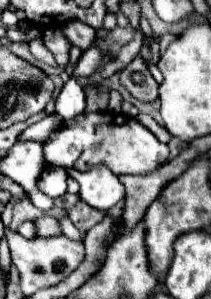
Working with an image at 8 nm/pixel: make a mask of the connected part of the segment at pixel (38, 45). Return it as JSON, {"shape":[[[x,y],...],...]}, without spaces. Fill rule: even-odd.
{"shape":[[[33,39],[33,41],[29,43],[29,49],[31,49],[33,57],[37,57],[39,61],[43,61],[43,63],[47,63],[47,65],[51,65],[51,67],[57,65],[55,59],[53,59],[53,55],[51,55],[51,53],[45,49],[45,45],[41,43],[41,39]]]}

